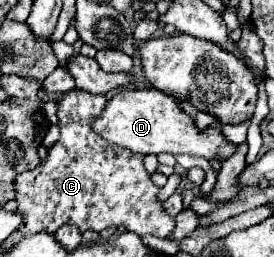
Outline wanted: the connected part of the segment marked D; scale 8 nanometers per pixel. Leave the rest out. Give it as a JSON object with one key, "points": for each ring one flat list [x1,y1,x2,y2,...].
{"points":[[123,89,113,95,105,107,105,111,93,121,93,129,107,141,125,147,133,153,141,155,191,155,191,157,205,157,207,161,223,163,237,151,239,145,229,143,219,127,197,129,195,121,179,107,177,99,165,95,157,89]]}

